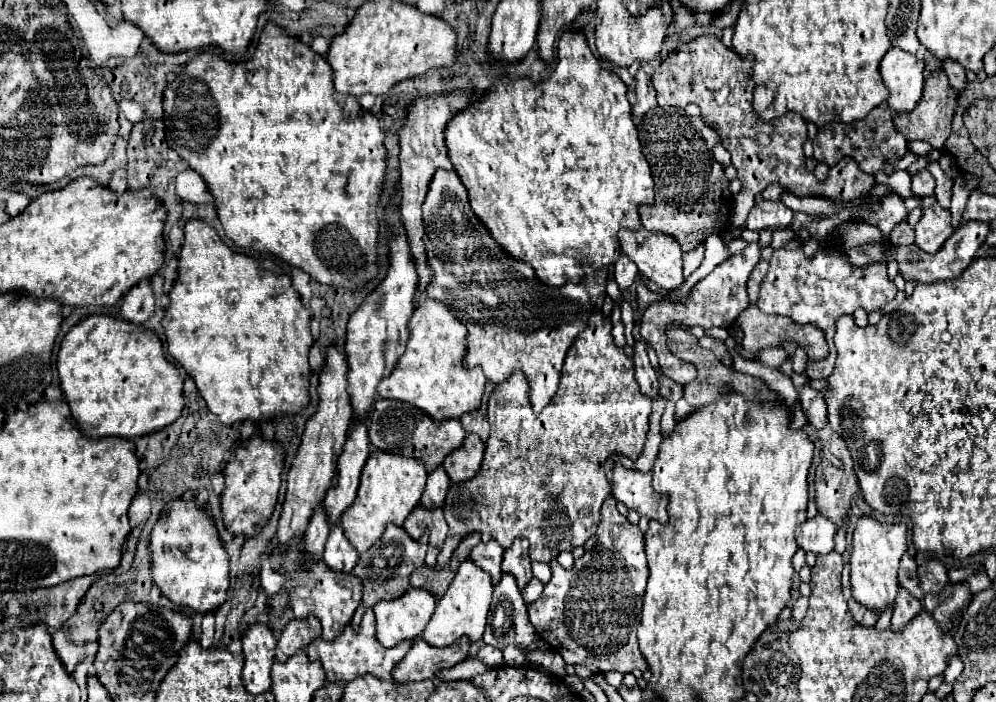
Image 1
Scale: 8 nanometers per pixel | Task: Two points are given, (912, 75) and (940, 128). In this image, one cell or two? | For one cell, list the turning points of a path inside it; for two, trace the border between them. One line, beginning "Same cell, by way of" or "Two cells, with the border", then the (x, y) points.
Two cells, with the border (897, 114), (910, 114), (919, 105), (919, 102), (921, 102), (921, 100), (923, 99), (923, 88), (925, 87), (925, 78), (927, 75)

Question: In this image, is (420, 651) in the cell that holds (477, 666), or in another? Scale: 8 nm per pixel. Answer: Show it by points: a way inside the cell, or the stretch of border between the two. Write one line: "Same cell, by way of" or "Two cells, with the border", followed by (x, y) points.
Two cells, with the border (437, 676), (437, 674), (440, 671), (450, 670), (452, 667), (458, 666), (462, 661), (464, 661), (464, 659), (467, 659), (468, 657)

